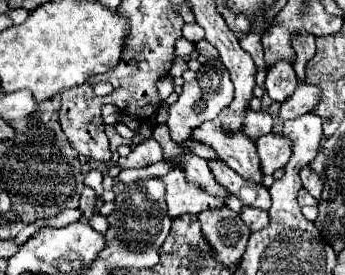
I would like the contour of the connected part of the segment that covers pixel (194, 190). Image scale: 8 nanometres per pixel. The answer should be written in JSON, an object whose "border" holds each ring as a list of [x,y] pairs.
{"border":[[[171,171],[165,177],[161,177],[165,187],[167,187],[167,205],[169,205],[169,215],[175,219],[185,213],[201,213],[207,209],[219,209],[225,205],[225,201],[209,195],[207,191],[201,191],[201,187],[193,187],[185,179],[183,171]]]}

